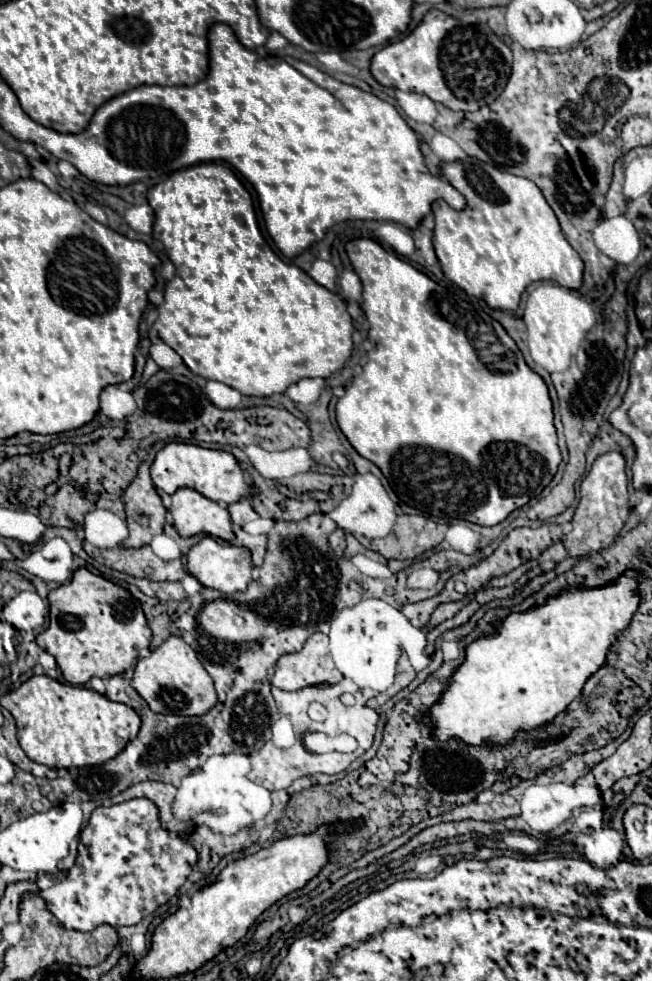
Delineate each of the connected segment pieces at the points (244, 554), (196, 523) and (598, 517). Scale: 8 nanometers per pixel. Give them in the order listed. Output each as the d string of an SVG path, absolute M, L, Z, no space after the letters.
M212 537L200 539L186 555L186 569L190 575L194 575L204 587L212 587L220 593L234 593L234 591L244 591L250 583L250 551L246 547L236 547L236 545L220 545Z
M178 489L176 493L172 493L170 513L180 537L204 533L224 541L234 539L228 509L224 505L218 505L216 501L206 499L194 489Z
M620 451L602 453L594 461L590 473L582 479L580 503L572 519L572 531L562 539L566 551L572 557L582 557L592 551L608 549L614 543L614 539L620 535L624 523L628 521L630 511L632 507L630 507L630 495L628 495L626 459Z

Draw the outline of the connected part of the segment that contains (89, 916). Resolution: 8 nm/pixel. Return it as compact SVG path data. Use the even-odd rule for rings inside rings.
M130 799L120 805L94 809L88 825L80 833L74 867L52 887L40 891L40 897L46 901L48 911L62 923L64 929L92 931L104 923L136 925L176 895L194 869L196 861L198 853L190 845L186 833L170 835L170 831L160 821L158 807L150 799Z

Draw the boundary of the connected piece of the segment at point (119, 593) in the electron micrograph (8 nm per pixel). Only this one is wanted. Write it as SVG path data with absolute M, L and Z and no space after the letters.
M86 567L76 569L68 583L52 589L48 593L48 603L50 603L50 625L36 637L36 642L50 655L54 655L64 679L72 685L84 685L90 677L110 677L126 671L130 663L138 659L140 653L138 641L146 641L146 647L150 645L152 631L148 627L144 611L140 609L140 603L132 597L132 593L122 585L104 579L102 575L90 573Z

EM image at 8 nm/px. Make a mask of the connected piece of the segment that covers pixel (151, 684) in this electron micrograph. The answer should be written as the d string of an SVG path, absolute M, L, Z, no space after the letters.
M180 637L166 639L150 657L138 659L134 669L132 687L156 713L172 715L204 715L210 707L216 705L216 691L210 675L198 661L194 649Z

